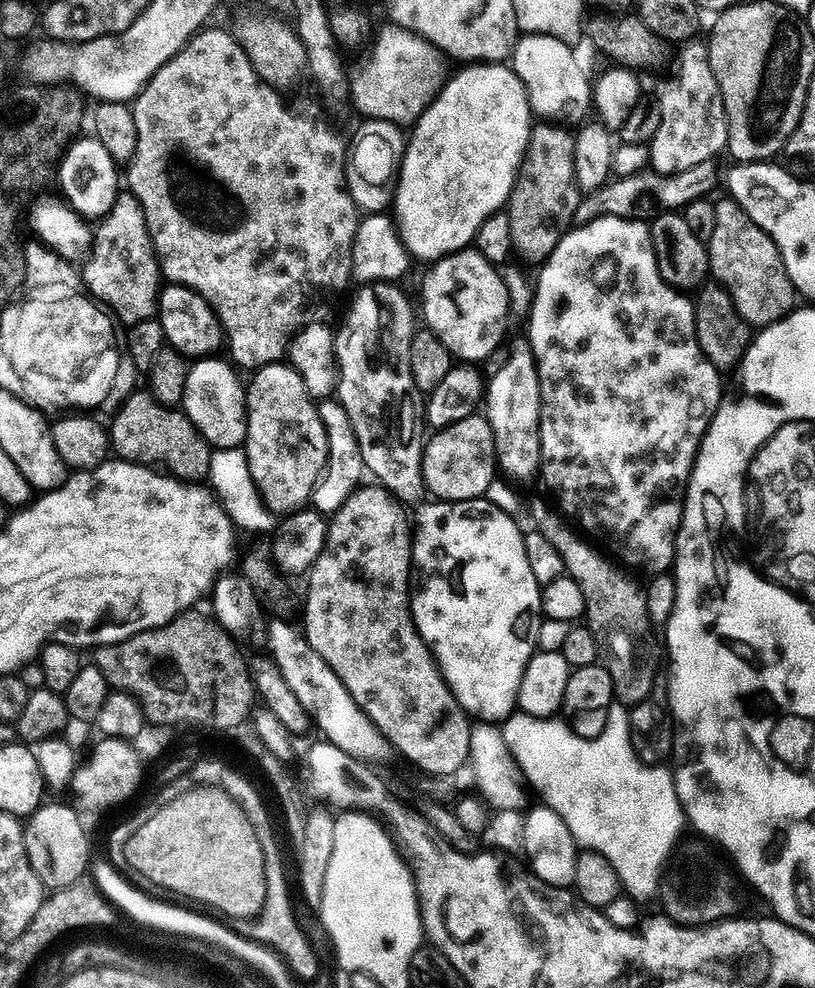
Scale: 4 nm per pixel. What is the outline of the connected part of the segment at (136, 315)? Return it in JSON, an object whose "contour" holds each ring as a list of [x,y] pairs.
{"contour":[[[121,191],[111,210],[95,225],[92,248],[84,266],[84,274],[82,270],[83,287],[99,303],[107,307],[120,324],[131,326],[143,320],[153,319],[157,315],[162,287],[160,262],[156,258],[156,248],[148,233],[142,206],[138,202],[138,198],[131,192]]]}

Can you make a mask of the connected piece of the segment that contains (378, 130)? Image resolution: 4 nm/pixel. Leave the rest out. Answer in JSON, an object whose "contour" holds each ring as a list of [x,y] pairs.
{"contour":[[[361,119],[352,144],[347,145],[344,161],[344,177],[348,193],[357,209],[364,214],[384,214],[393,207],[396,199],[396,180],[400,177],[400,163],[404,157],[405,133],[390,121]]]}

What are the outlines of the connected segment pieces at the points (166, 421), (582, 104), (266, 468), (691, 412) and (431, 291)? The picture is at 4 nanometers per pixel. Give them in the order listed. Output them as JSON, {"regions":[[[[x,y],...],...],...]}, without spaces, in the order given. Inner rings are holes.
{"regions":[[[[133,390],[116,409],[110,423],[110,448],[121,460],[146,464],[171,474],[177,480],[200,482],[210,470],[213,449],[198,434],[194,422],[179,407],[159,404],[151,391]]],[[[521,35],[510,57],[510,66],[526,86],[528,101],[537,117],[566,126],[579,125],[589,117],[592,82],[590,76],[588,80],[587,69],[575,63],[571,45],[548,35]]],[[[287,362],[267,364],[255,369],[251,376],[252,381],[247,381],[246,384],[248,425],[242,445],[244,453],[248,456],[250,478],[254,478],[260,501],[273,514],[297,512],[311,501],[314,486],[320,481],[320,475],[328,463],[326,430],[322,426],[322,418],[318,418],[317,401],[308,395],[302,378]]],[[[599,216],[585,224],[576,224],[564,233],[558,246],[554,246],[547,260],[539,265],[538,272],[540,277],[535,277],[534,280],[526,337],[536,360],[541,388],[539,479],[544,479],[545,486],[552,491],[551,499],[558,505],[559,511],[569,521],[577,520],[589,532],[589,537],[597,536],[605,544],[603,547],[621,565],[629,569],[637,568],[640,572],[648,572],[647,574],[667,573],[676,559],[676,532],[680,528],[680,520],[684,517],[684,493],[688,490],[692,467],[702,438],[722,399],[721,369],[715,368],[706,358],[706,354],[702,354],[702,346],[698,346],[694,322],[696,309],[693,301],[689,297],[687,300],[684,297],[687,295],[681,289],[672,287],[662,278],[649,225],[640,218]]],[[[472,246],[443,256],[429,268],[432,269],[425,274],[424,285],[420,288],[420,304],[424,307],[424,320],[428,323],[425,325],[435,332],[442,346],[446,346],[446,350],[451,352],[457,361],[483,362],[496,347],[503,345],[506,340],[504,327],[508,324],[510,309],[506,286],[500,277],[501,269]]]]}

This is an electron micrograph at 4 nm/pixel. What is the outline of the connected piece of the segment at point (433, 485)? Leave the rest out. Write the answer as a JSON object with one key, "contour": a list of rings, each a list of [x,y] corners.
{"contour":[[[473,414],[427,437],[422,458],[424,487],[438,500],[479,500],[497,479],[494,431],[484,414]]]}

